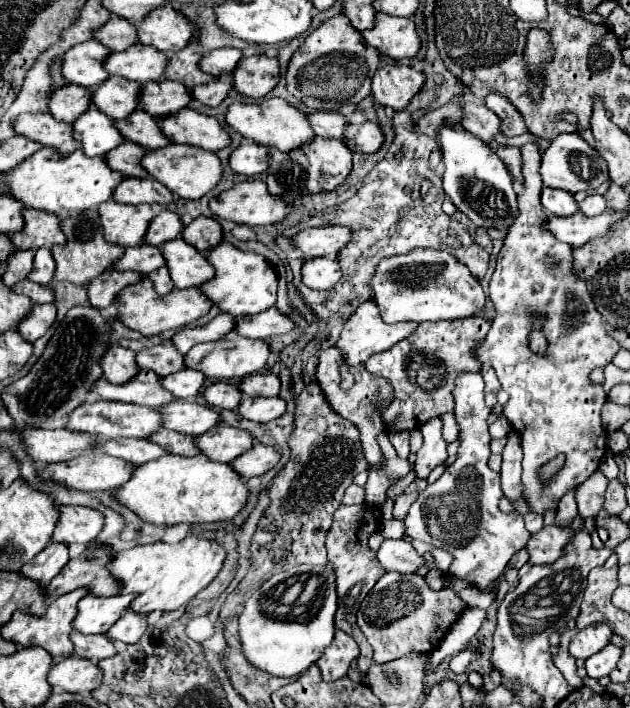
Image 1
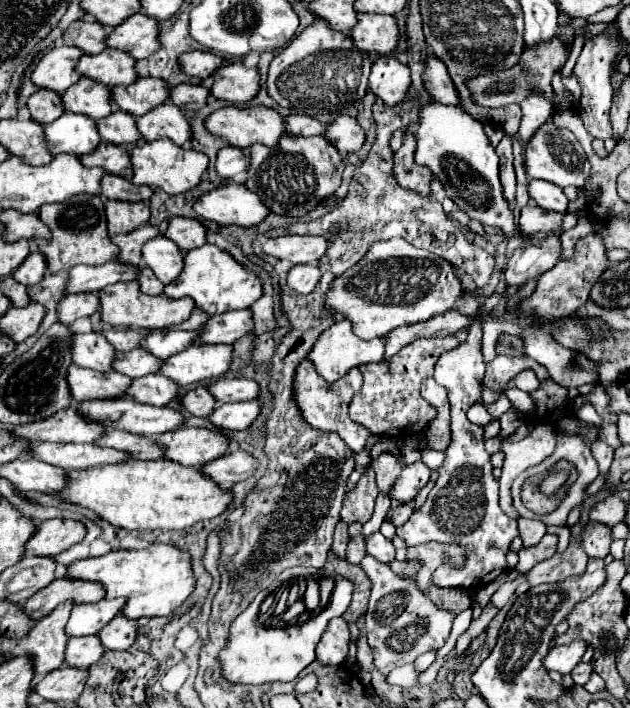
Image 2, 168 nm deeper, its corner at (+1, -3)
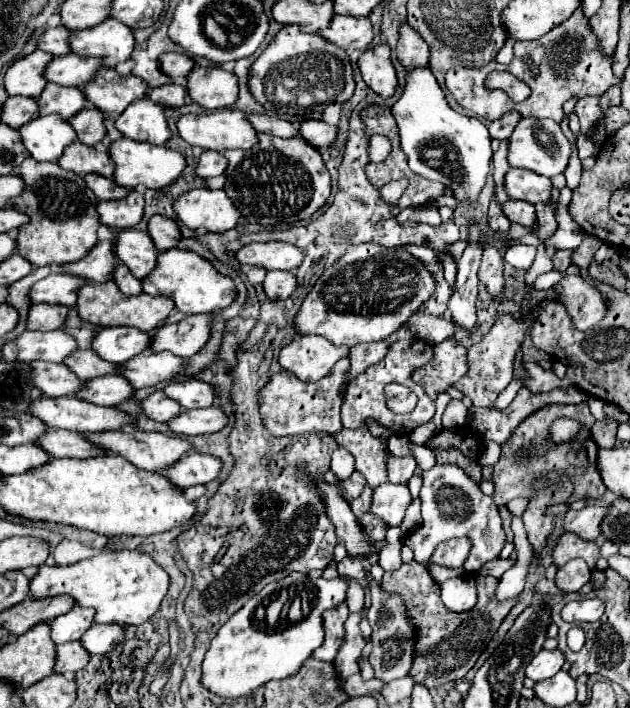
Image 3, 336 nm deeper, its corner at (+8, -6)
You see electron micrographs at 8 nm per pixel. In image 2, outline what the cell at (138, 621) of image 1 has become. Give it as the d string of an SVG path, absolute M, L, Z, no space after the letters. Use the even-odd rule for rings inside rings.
M124 614L114 616L114 620L110 620L98 632L98 638L100 638L104 650L128 650L132 646L132 642L136 640L136 636L138 636L136 622L128 620Z

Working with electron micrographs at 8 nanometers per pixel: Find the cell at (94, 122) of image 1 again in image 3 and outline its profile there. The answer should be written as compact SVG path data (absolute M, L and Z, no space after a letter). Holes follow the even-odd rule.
M59 115L37 117L27 123L27 127L21 127L19 133L33 159L51 163L57 163L65 147L77 141L77 133L71 123Z

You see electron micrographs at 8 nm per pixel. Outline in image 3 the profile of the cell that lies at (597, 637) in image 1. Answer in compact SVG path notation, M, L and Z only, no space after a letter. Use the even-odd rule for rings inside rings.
M555 649L555 651L539 651L539 655L533 657L533 661L527 665L527 677L533 681L543 681L553 677L557 671L561 671L563 663L565 663L565 655Z

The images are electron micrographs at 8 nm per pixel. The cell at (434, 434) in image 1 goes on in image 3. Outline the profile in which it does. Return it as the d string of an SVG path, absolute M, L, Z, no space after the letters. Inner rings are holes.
M383 483L383 487L377 487L373 491L373 505L371 511L385 519L389 527L395 527L403 521L405 509L411 503L409 487L403 483Z

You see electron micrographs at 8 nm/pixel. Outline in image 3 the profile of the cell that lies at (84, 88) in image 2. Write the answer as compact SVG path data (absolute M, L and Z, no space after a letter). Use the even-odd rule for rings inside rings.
M47 83L43 95L37 101L41 115L59 113L63 119L71 119L81 109L85 109L85 95L79 87L63 87L57 83Z

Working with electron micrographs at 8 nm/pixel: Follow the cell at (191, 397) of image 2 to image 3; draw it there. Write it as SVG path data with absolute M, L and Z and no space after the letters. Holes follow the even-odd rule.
M155 391L151 397L143 401L145 413L155 421L171 421L181 413L181 405L175 399L169 399L163 391Z

